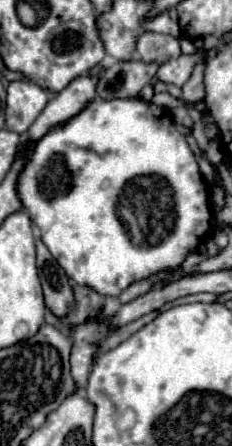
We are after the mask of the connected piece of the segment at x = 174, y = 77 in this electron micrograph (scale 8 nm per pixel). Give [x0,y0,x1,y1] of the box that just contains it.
[157,48,205,86]

